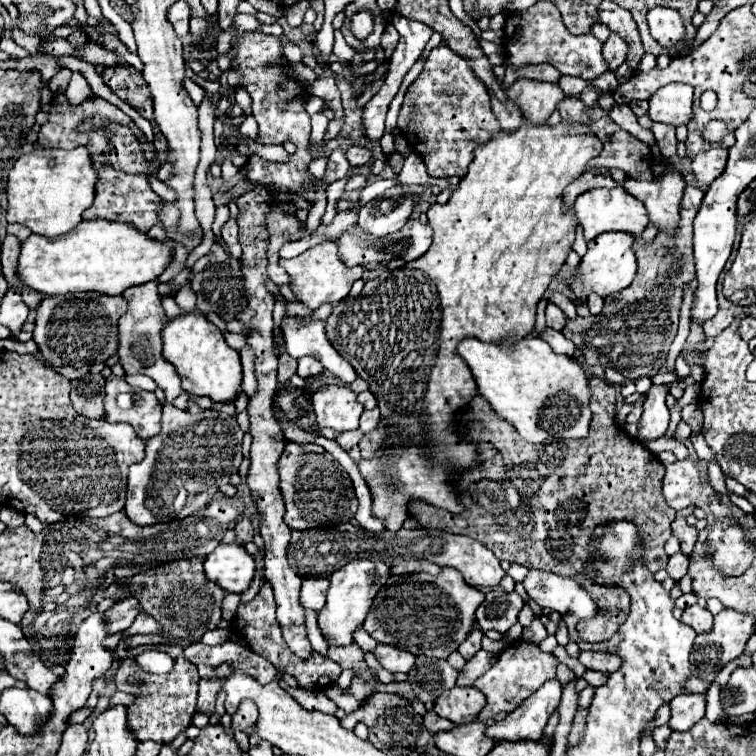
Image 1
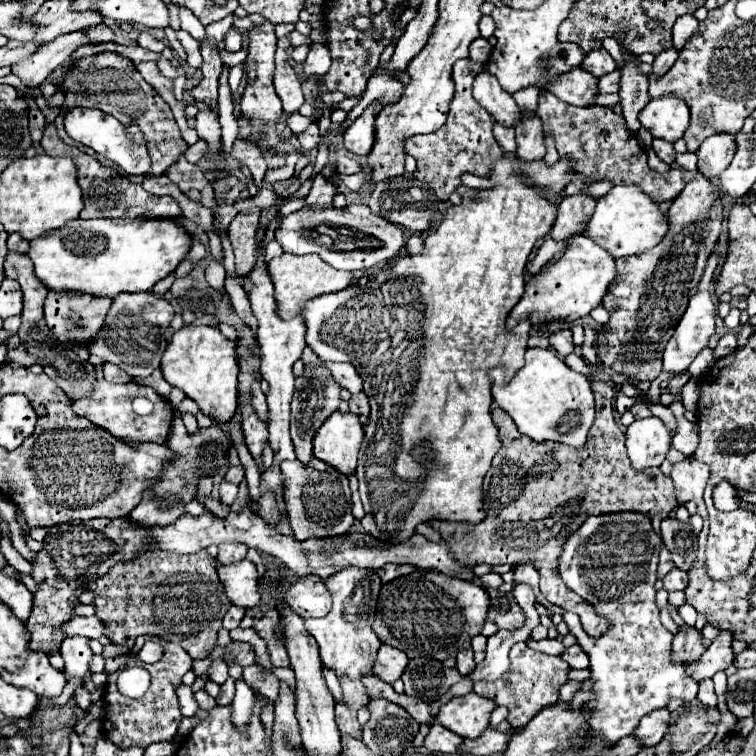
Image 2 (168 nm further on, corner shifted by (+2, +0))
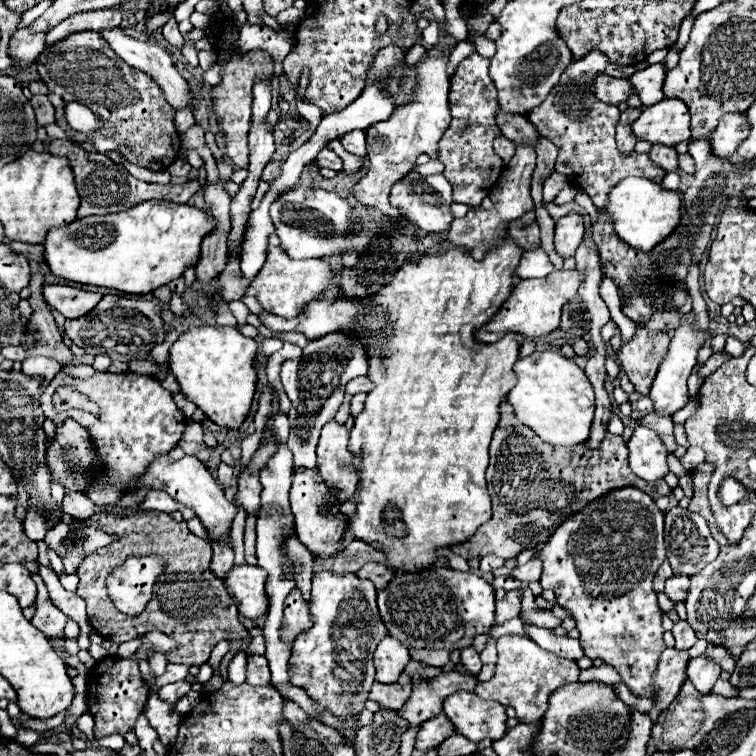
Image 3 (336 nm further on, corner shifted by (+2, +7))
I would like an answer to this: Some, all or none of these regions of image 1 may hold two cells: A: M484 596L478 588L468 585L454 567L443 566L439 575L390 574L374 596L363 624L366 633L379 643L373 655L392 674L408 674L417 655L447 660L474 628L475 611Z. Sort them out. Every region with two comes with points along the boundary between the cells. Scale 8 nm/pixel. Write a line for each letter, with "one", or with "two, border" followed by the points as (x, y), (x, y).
A: two, border (379, 644), (392, 644), (411, 652), (415, 656)

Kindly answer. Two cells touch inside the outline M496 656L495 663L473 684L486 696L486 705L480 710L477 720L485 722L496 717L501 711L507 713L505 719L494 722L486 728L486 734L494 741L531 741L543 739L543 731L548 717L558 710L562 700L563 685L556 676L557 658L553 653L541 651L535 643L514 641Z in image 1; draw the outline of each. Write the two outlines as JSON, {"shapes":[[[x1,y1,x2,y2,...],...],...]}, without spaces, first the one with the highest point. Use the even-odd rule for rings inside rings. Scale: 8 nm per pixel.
{"shapes":[[[514,641,496,656,495,663,473,684,476,689,486,696,486,705,480,710,477,720,485,722,496,717,501,711,510,713,514,711,526,698,537,691,542,684,550,678,555,678,557,658,553,653,541,651,535,643,528,641]],[[550,678,537,691,526,698,505,719,486,728,486,734,494,741,531,741,543,739,548,717,558,710,562,700,563,685,558,678]]]}

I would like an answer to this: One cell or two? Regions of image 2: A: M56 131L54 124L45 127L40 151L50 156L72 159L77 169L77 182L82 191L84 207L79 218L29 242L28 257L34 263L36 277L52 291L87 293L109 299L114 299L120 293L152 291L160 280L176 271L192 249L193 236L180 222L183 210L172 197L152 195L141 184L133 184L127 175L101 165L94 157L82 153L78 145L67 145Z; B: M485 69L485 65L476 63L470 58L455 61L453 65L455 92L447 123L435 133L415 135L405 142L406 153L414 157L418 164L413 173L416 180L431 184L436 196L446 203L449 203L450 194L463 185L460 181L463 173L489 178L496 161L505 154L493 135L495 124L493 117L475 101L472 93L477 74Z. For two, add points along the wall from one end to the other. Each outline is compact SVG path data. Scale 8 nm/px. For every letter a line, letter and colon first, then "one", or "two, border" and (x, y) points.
A: two, border (79, 218), (163, 217), (179, 221)
B: one

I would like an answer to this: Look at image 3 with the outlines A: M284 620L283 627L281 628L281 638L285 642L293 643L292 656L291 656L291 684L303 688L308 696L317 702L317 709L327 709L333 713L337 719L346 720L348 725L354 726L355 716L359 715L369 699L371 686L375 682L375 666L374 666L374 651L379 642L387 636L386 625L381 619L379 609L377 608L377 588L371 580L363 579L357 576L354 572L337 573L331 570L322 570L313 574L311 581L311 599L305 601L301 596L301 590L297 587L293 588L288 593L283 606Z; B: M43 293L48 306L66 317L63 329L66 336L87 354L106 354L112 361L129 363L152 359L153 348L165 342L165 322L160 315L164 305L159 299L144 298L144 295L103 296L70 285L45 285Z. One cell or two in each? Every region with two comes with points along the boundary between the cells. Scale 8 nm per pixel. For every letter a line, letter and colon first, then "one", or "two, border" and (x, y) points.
A: two, border (309, 601), (308, 606), (312, 624), (302, 631), (293, 642)
B: two, border (103, 296), (88, 313), (74, 319), (67, 319)

